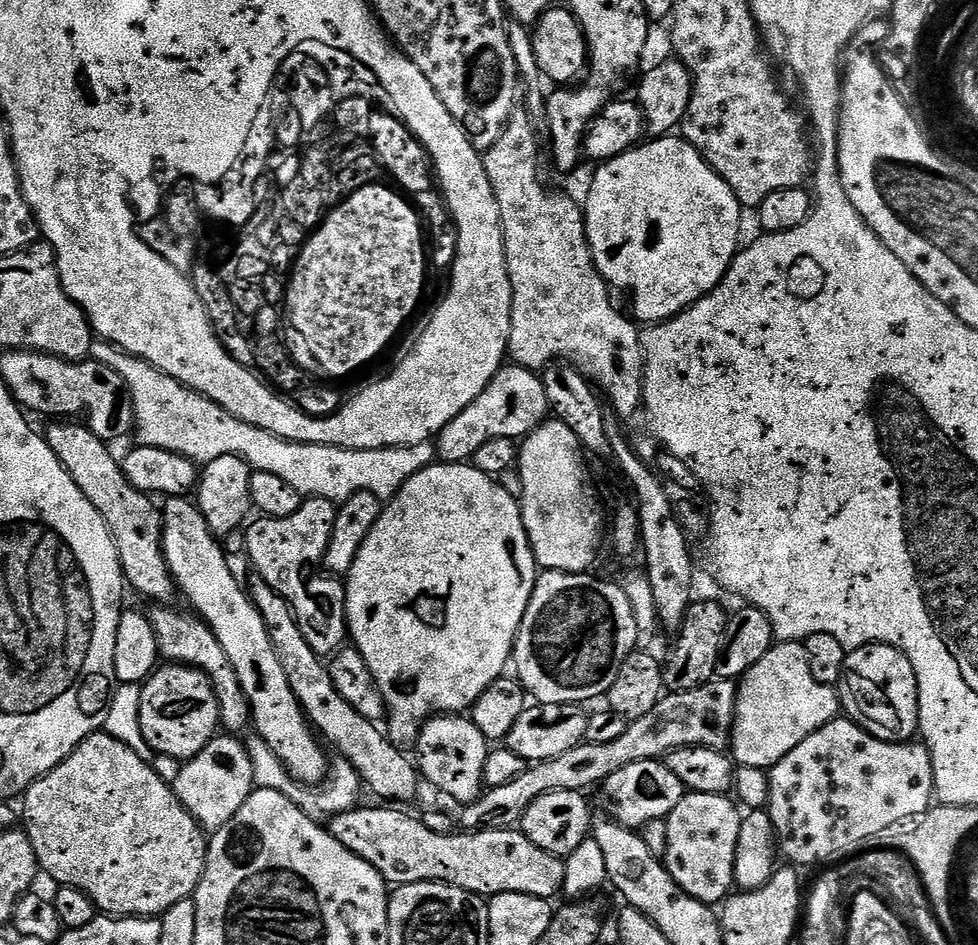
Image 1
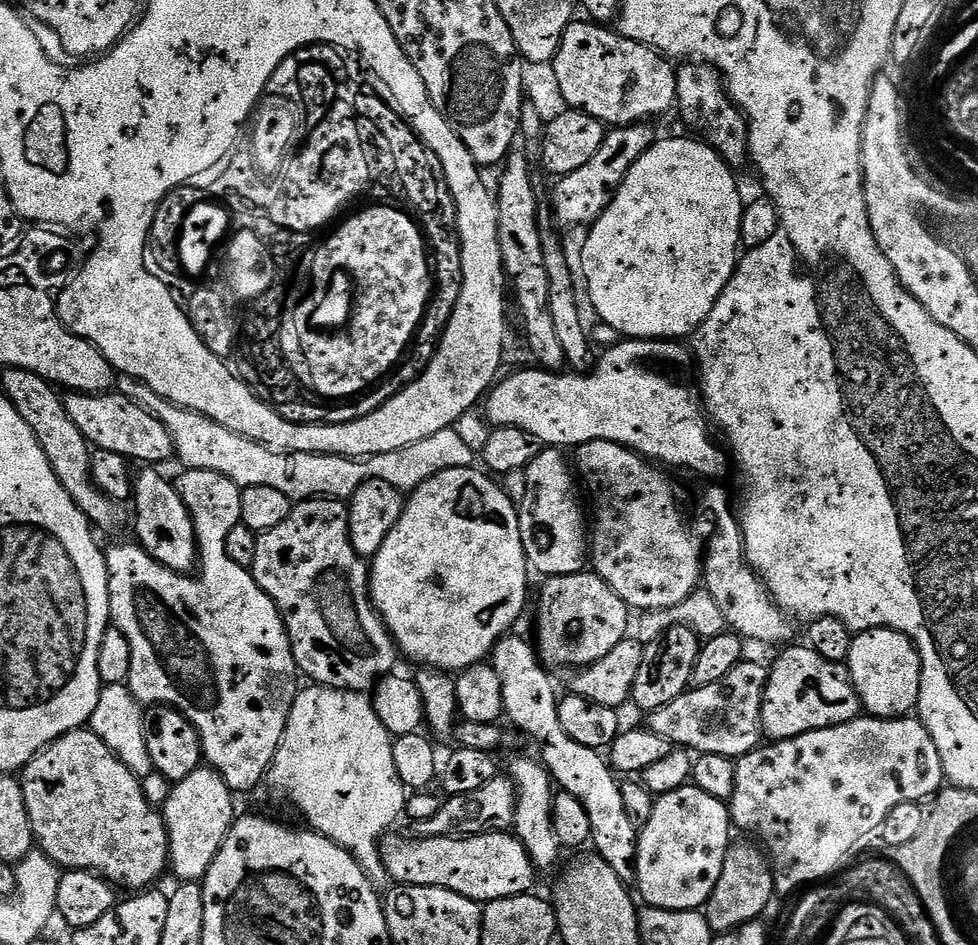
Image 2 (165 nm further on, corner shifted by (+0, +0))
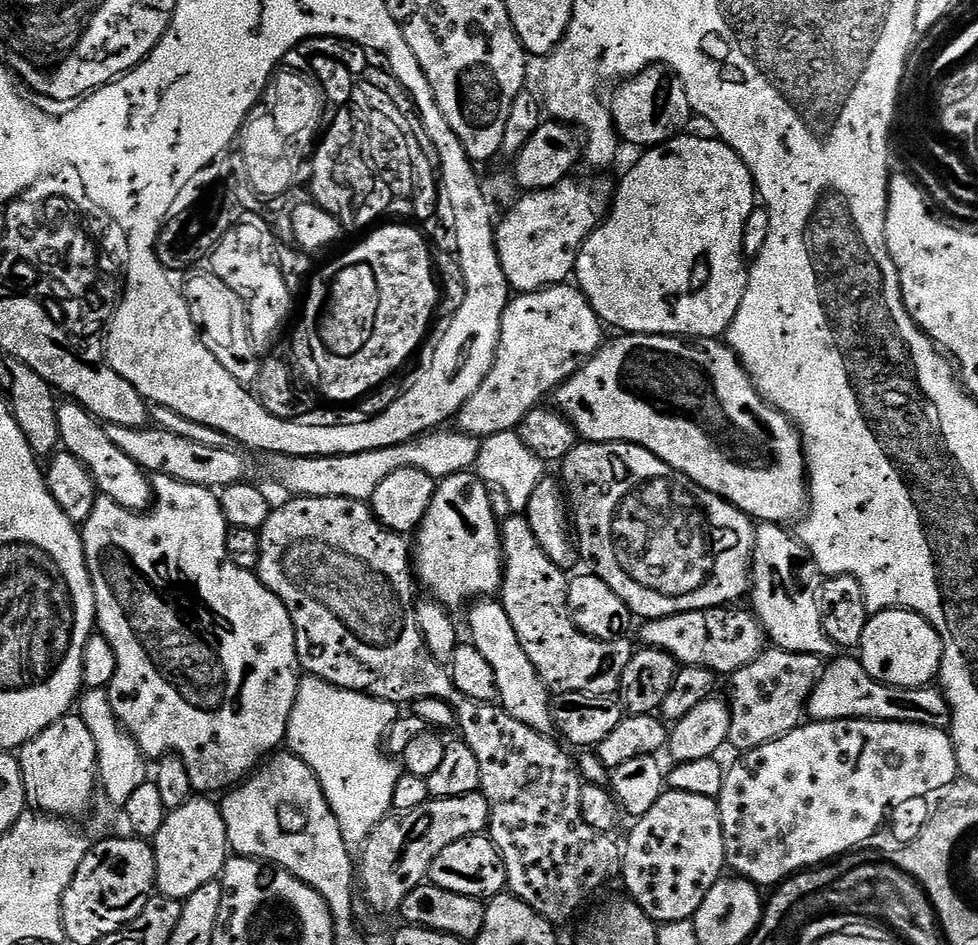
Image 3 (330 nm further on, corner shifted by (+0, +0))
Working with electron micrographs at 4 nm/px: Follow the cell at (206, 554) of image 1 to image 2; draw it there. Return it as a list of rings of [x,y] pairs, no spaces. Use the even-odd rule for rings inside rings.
[[[152,466],[139,469],[140,477],[134,480],[134,501],[136,500],[136,532],[138,543],[156,560],[161,569],[177,574],[188,574],[198,564],[198,541],[196,527],[188,507],[182,502],[175,483]]]

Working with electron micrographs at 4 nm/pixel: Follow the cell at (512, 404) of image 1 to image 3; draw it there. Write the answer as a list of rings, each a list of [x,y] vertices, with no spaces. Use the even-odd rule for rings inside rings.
[[[620,334],[617,337],[617,340],[609,339],[600,351],[592,355],[591,360],[587,360],[554,393],[554,401],[556,400],[557,404],[555,407],[560,415],[572,425],[573,431],[581,441],[594,444],[637,444],[639,448],[650,450],[658,459],[671,466],[675,472],[680,472],[698,486],[718,494],[723,500],[728,500],[739,512],[744,512],[756,522],[788,526],[791,525],[791,520],[799,521],[805,515],[810,504],[810,493],[808,490],[808,469],[804,463],[804,445],[800,442],[800,434],[781,412],[771,408],[758,395],[756,388],[744,373],[744,368],[736,359],[731,348],[716,338],[708,338],[703,342],[689,342],[687,339],[675,336]]]

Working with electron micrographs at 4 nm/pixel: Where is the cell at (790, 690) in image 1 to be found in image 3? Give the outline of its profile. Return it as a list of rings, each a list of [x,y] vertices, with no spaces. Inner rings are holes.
[[[833,659],[816,683],[808,700],[807,715],[813,721],[864,719],[870,721],[906,722],[947,729],[952,722],[952,711],[943,693],[935,687],[900,688],[880,684],[866,670],[859,659]]]

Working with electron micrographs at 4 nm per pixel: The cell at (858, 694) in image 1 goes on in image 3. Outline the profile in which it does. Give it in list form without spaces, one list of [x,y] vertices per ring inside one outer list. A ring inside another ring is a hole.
[[[888,608],[885,612],[869,615],[858,647],[858,659],[865,668],[866,674],[872,676],[880,684],[900,688],[929,687],[940,675],[943,653],[944,647],[938,630],[934,630],[934,626],[926,622],[926,618],[913,612],[907,612],[904,608]]]

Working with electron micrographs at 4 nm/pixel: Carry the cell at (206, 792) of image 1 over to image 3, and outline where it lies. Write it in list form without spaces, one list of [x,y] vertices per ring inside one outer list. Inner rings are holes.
[[[193,798],[171,809],[162,822],[162,830],[158,830],[154,838],[154,847],[159,895],[182,902],[194,894],[198,886],[213,883],[230,859],[226,822],[220,813],[219,803],[212,798]]]

